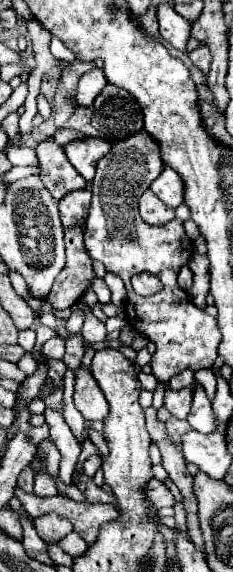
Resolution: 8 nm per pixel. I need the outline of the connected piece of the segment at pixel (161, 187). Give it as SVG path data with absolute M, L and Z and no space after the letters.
M170 166L152 182L150 190L168 206L168 208L178 208L182 204L182 180Z

